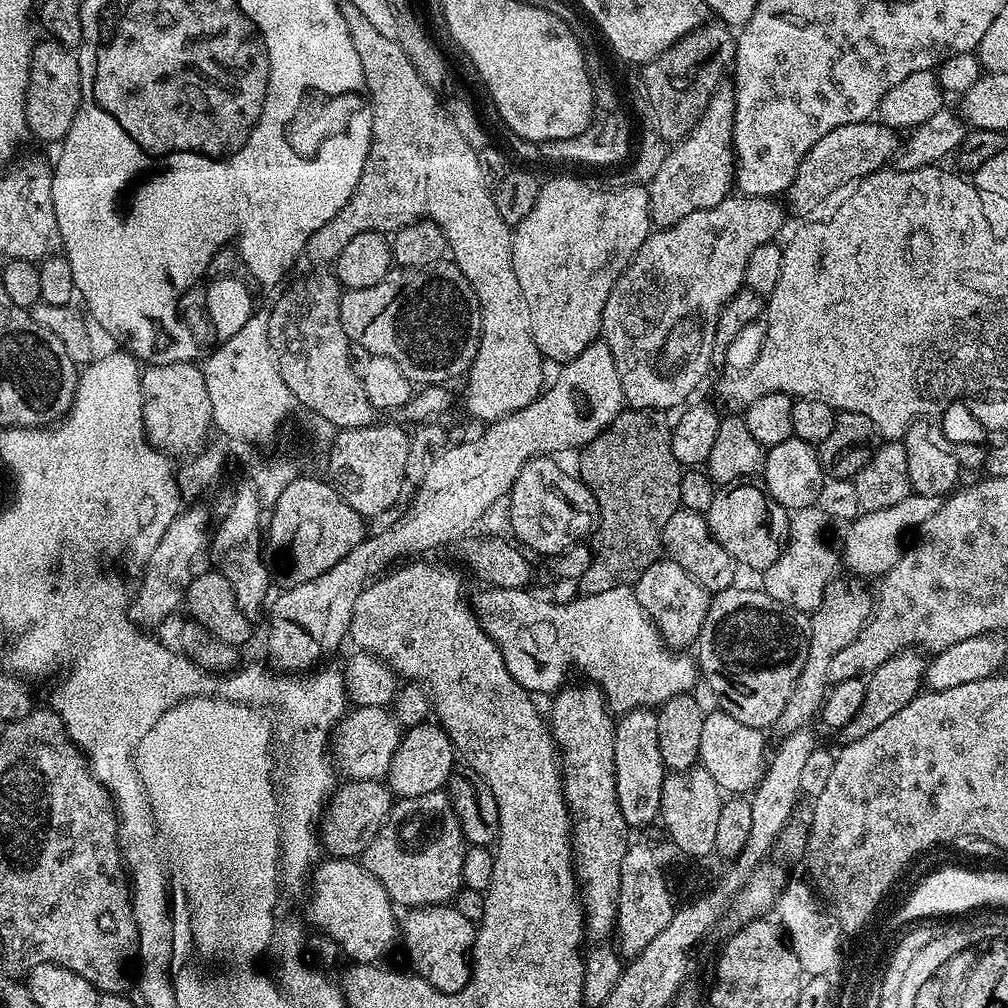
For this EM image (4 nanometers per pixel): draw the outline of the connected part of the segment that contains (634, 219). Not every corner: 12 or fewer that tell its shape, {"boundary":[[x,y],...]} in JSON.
{"boundary":[[541,183],[512,261],[545,361],[602,332],[648,189]]}

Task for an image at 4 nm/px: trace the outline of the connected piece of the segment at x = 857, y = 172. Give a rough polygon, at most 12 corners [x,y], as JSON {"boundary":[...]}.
{"boundary":[[875,119],[830,130],[786,193],[804,216],[889,167],[897,129]]}

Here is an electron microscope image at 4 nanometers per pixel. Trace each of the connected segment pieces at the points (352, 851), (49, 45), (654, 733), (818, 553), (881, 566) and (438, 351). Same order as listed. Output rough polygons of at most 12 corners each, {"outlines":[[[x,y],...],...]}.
{"outlines":[[[379,780],[341,783],[319,829],[323,851],[363,857],[392,813]],[[33,43],[24,113],[33,137],[60,142],[82,99],[73,49]],[[658,718],[615,721],[614,782],[629,829],[660,820]],[[798,508],[762,591],[815,612],[837,575],[830,521]],[[912,493],[861,513],[845,529],[842,562],[883,577],[904,534],[936,514],[943,497]],[[452,262],[347,289],[342,330],[416,386],[461,379],[482,314]]]}

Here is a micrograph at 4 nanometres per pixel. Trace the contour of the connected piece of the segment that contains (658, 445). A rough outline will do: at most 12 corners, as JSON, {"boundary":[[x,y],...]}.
{"boundary":[[660,410],[579,449],[600,507],[581,593],[661,559],[682,465]]}

